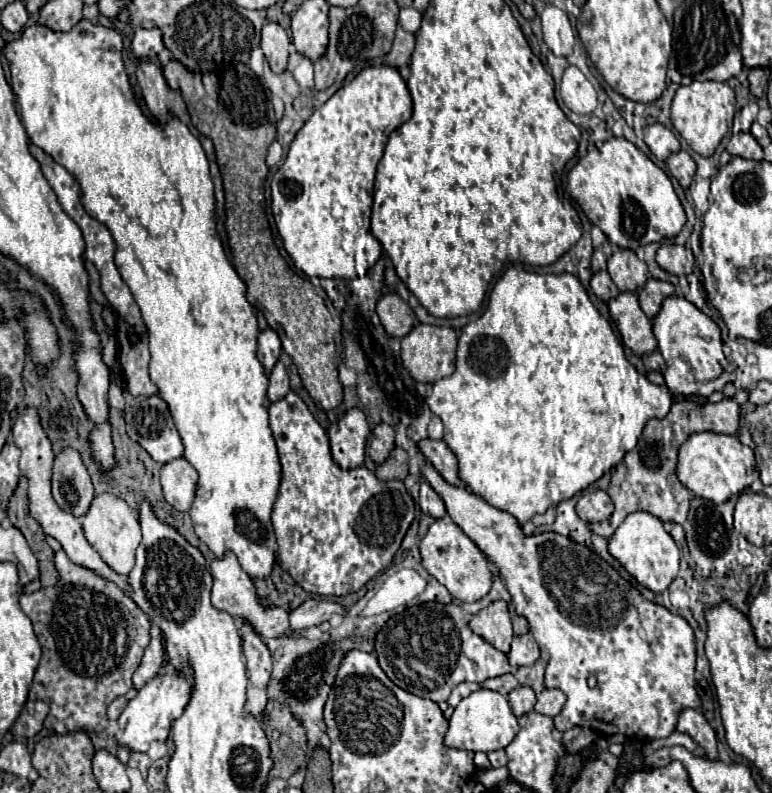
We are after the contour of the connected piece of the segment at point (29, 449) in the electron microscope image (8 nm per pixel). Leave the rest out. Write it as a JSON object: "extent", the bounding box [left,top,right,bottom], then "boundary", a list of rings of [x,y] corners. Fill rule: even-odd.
{"extent":[12,407,132,597],"boundary":[[[26,407],[22,409],[20,417],[16,419],[14,427],[12,427],[12,437],[14,437],[14,445],[22,451],[22,457],[20,457],[20,469],[22,473],[28,477],[30,481],[30,489],[28,489],[28,495],[30,495],[30,511],[34,515],[34,519],[42,525],[44,533],[54,537],[62,549],[66,551],[66,555],[72,559],[72,563],[80,565],[80,567],[92,567],[92,571],[96,571],[98,575],[104,575],[104,579],[112,579],[128,597],[132,597],[132,593],[128,591],[128,583],[126,583],[126,577],[124,575],[118,575],[116,571],[112,571],[102,559],[100,555],[90,547],[90,543],[84,539],[84,531],[80,527],[80,519],[70,515],[70,513],[64,513],[52,499],[52,493],[50,493],[50,477],[52,477],[52,461],[54,461],[54,453],[52,453],[52,443],[48,439],[48,435],[44,435],[44,427],[40,427],[40,415],[34,407]]]}

